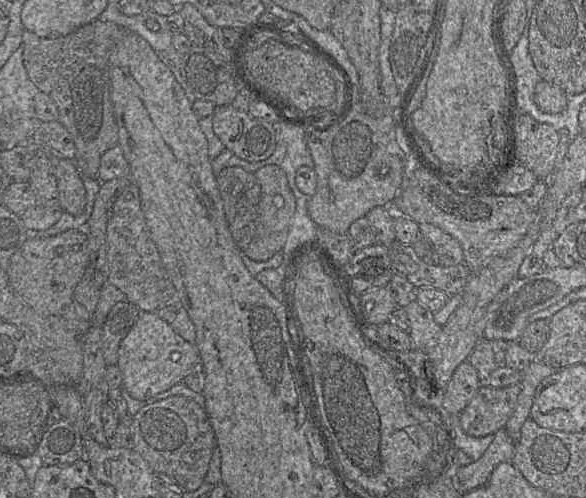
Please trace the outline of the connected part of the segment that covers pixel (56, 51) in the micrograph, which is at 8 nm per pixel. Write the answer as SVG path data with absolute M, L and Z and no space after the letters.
M99 18L96 20L79 27L72 33L61 36L58 38L42 38L37 36L35 33L25 29L24 34L23 34L23 43L25 44L25 51L24 51L24 65L26 67L26 70L28 72L28 75L31 79L31 81L37 86L37 88L48 94L56 103L58 109L59 109L59 118L57 121L60 121L69 131L69 133L73 137L73 141L75 143L76 147L76 159L75 162L79 166L82 175L85 175L87 177L91 178L97 178L98 177L98 172L99 172L99 167L101 163L101 157L102 155L112 148L114 145L118 143L119 139L119 133L118 133L118 125L115 119L115 115L113 112L113 104L111 101L111 81L110 81L110 56L118 42L118 40L122 37L124 34L124 31L130 31L128 29L125 29L119 25L117 25L114 22L109 22L109 21L102 21Z

